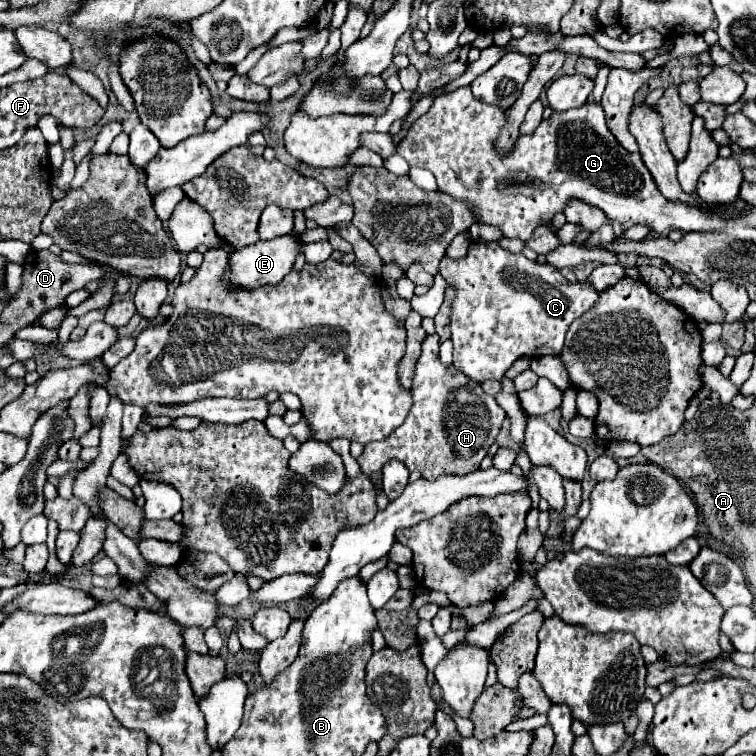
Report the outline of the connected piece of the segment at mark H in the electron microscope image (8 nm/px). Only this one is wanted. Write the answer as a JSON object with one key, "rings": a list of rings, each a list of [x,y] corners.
{"rings":[[[428,335],[422,343],[422,355],[416,363],[410,391],[414,395],[414,405],[404,425],[390,437],[364,447],[364,453],[358,457],[362,473],[368,477],[380,473],[390,459],[400,459],[410,471],[420,471],[424,479],[436,479],[446,471],[458,475],[476,471],[480,461],[488,455],[490,445],[496,441],[506,413],[476,381],[470,381],[464,373],[440,363],[438,335]]]}

